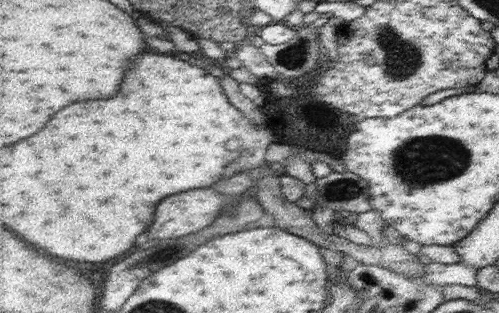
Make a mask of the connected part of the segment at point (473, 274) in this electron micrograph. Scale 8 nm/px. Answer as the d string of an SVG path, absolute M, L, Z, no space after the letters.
M428 261L429 272L425 274L424 279L419 279L420 282L425 282L427 285L443 288L446 285L464 285L464 286L476 286L477 287L477 272L475 267L469 267L463 265L461 262L456 264L445 265L432 263Z

